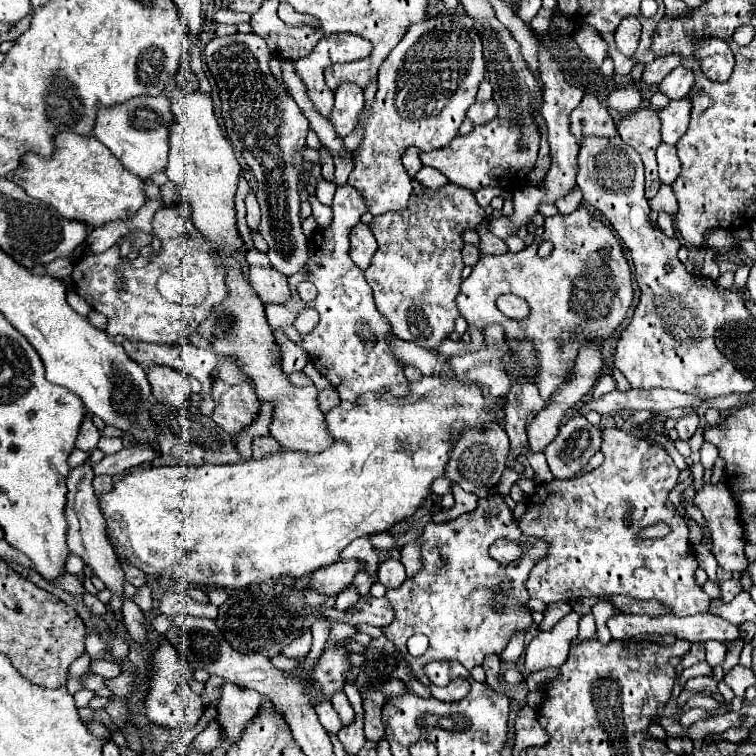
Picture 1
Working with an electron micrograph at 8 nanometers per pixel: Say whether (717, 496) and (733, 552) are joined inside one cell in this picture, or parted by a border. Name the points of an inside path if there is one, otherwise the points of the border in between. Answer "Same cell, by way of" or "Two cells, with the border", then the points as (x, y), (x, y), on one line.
Same cell, by way of (717, 527)

